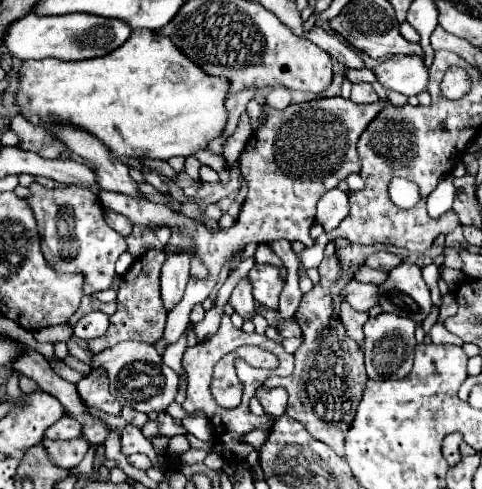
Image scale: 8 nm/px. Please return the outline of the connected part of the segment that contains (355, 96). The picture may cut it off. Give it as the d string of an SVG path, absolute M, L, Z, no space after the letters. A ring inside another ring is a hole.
M358 83L352 87L352 97L350 97L354 103L378 103L380 97L378 93L374 91L374 87L370 83Z

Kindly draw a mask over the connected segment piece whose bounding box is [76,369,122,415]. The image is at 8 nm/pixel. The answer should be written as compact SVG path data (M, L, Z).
M100 369L92 371L88 377L84 377L76 385L76 389L78 389L82 403L86 403L88 409L94 407L94 409L100 409L110 415L122 413L122 405L108 391L108 375L104 371L100 371Z

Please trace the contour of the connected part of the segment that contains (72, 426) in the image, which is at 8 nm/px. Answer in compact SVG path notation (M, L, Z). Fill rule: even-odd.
M62 417L46 431L46 439L54 439L54 441L76 439L80 435L82 435L82 425L74 417Z

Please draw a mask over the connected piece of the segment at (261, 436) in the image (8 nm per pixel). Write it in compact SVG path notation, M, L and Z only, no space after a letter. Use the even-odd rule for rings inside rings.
M256 429L256 431L250 431L250 433L242 435L242 443L250 443L252 447L260 447L260 445L264 443L266 435L268 435L266 431L260 431L260 429Z

